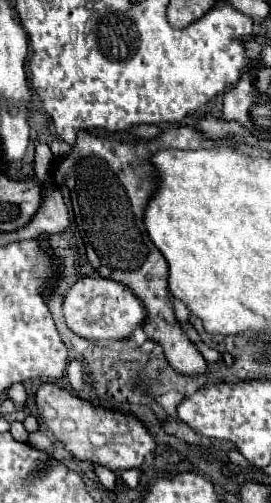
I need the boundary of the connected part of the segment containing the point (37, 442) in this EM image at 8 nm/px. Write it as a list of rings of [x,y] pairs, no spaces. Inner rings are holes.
[[[32,433],[28,443],[32,447],[36,447],[36,449],[42,449],[42,451],[50,451],[52,449],[52,439],[48,435],[44,435],[44,433]]]

